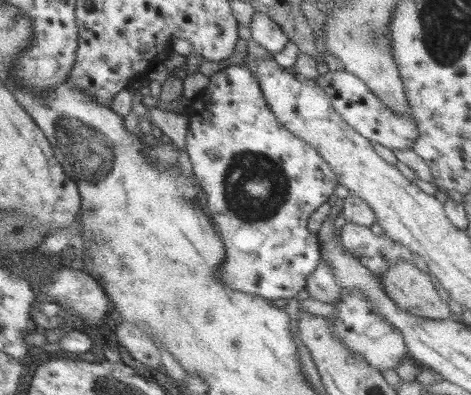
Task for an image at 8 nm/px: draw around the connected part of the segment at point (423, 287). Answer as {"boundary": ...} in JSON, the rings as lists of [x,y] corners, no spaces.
{"boundary":[[[399,260],[382,276],[385,293],[406,312],[430,320],[450,319],[453,316],[446,301],[440,299],[429,274],[420,271],[414,261]]]}

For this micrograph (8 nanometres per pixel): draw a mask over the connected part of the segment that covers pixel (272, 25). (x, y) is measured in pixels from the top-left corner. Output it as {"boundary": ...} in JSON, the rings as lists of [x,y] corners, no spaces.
{"boundary":[[[260,11],[254,13],[249,30],[251,39],[271,52],[272,57],[280,52],[289,41],[280,26],[267,14]]]}

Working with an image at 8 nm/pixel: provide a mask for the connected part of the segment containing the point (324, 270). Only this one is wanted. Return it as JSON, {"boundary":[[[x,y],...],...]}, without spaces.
{"boundary":[[[320,258],[315,271],[307,276],[306,290],[310,298],[335,304],[341,297],[341,286],[334,276],[332,265],[326,260]]]}

